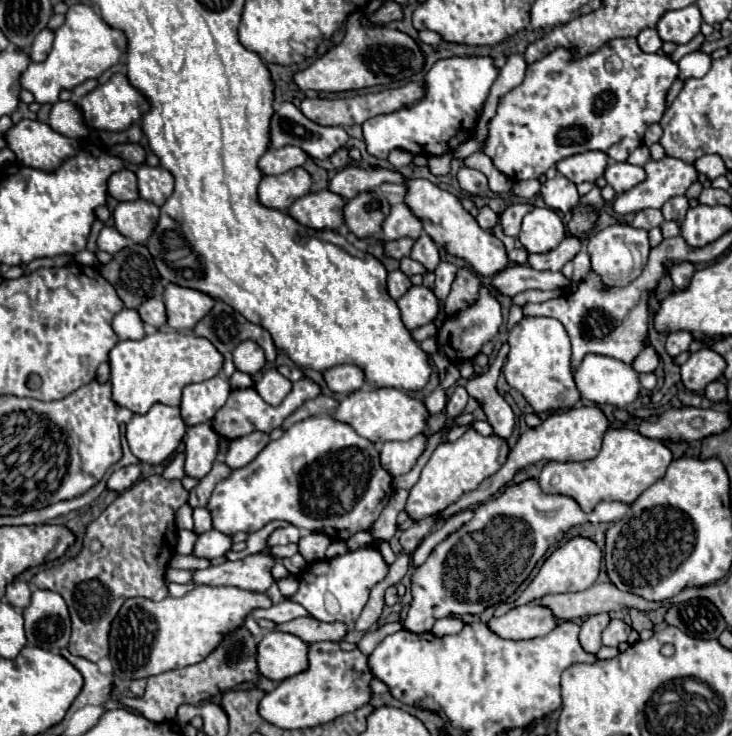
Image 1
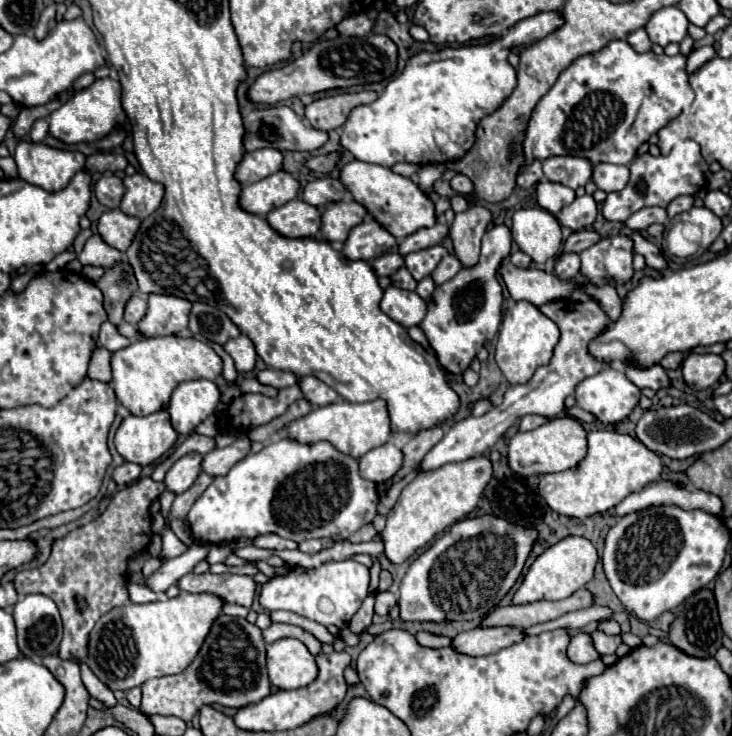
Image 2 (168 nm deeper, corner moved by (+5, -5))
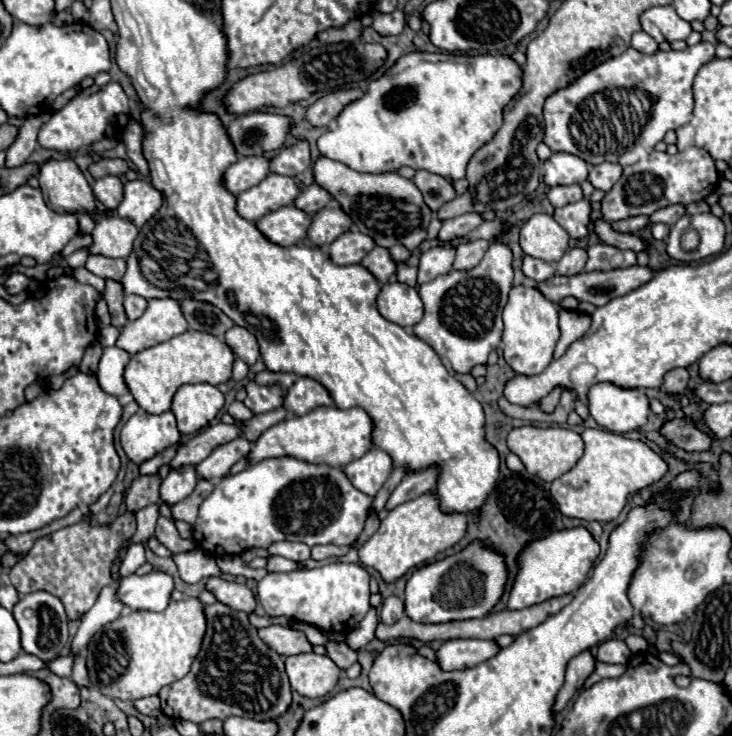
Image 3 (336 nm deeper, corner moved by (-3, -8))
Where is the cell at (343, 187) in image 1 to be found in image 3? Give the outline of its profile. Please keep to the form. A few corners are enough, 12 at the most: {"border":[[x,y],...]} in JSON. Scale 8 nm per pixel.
{"border":[[318,183],[302,189],[294,205],[310,215],[334,197]]}

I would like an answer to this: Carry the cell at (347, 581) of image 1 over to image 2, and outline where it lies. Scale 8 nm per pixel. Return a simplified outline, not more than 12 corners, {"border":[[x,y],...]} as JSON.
{"border":[[356,560],[292,568],[258,592],[266,612],[288,610],[348,626],[368,596]]}

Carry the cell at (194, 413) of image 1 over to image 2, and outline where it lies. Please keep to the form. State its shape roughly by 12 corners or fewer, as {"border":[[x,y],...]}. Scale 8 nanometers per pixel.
{"border":[[210,380],[182,382],[168,414],[178,434],[190,434],[220,402]]}

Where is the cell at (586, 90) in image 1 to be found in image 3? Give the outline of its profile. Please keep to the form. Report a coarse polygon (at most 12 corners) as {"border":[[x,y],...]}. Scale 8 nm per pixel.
{"border":[[700,41],[628,47],[554,91],[544,143],[642,157],[692,119]]}

